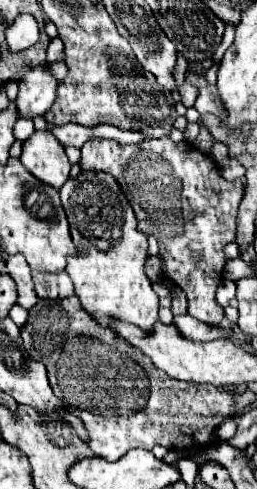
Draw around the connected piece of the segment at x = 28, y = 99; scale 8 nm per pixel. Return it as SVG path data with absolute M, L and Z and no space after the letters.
M36 66L26 70L26 76L18 82L16 110L20 118L44 116L56 98L56 78L50 76L48 66Z

